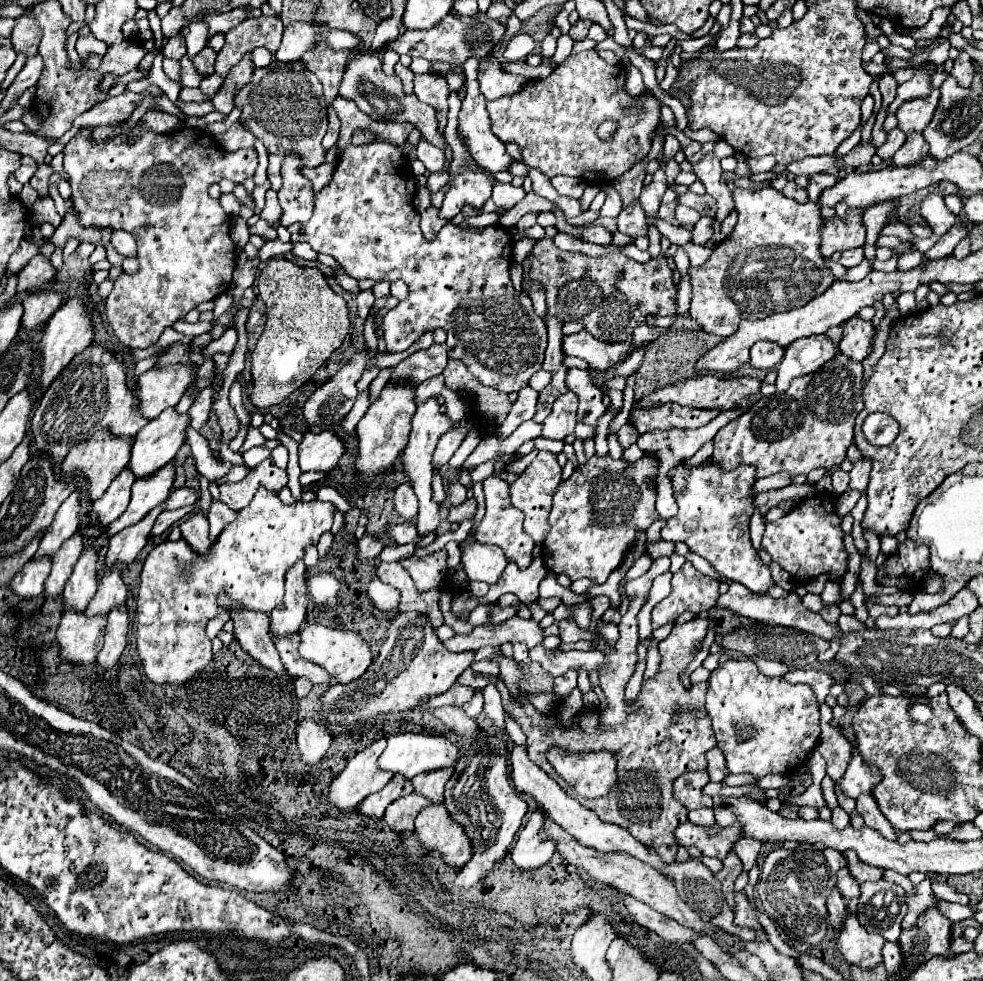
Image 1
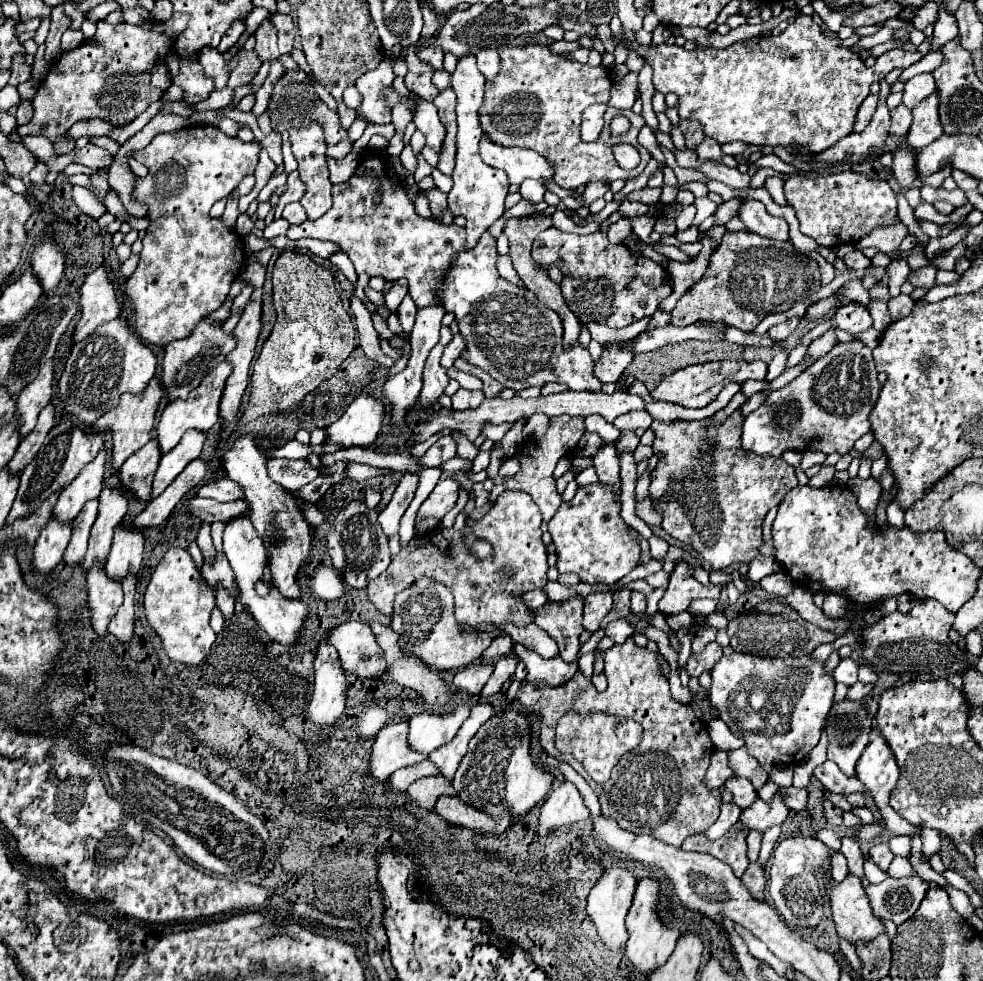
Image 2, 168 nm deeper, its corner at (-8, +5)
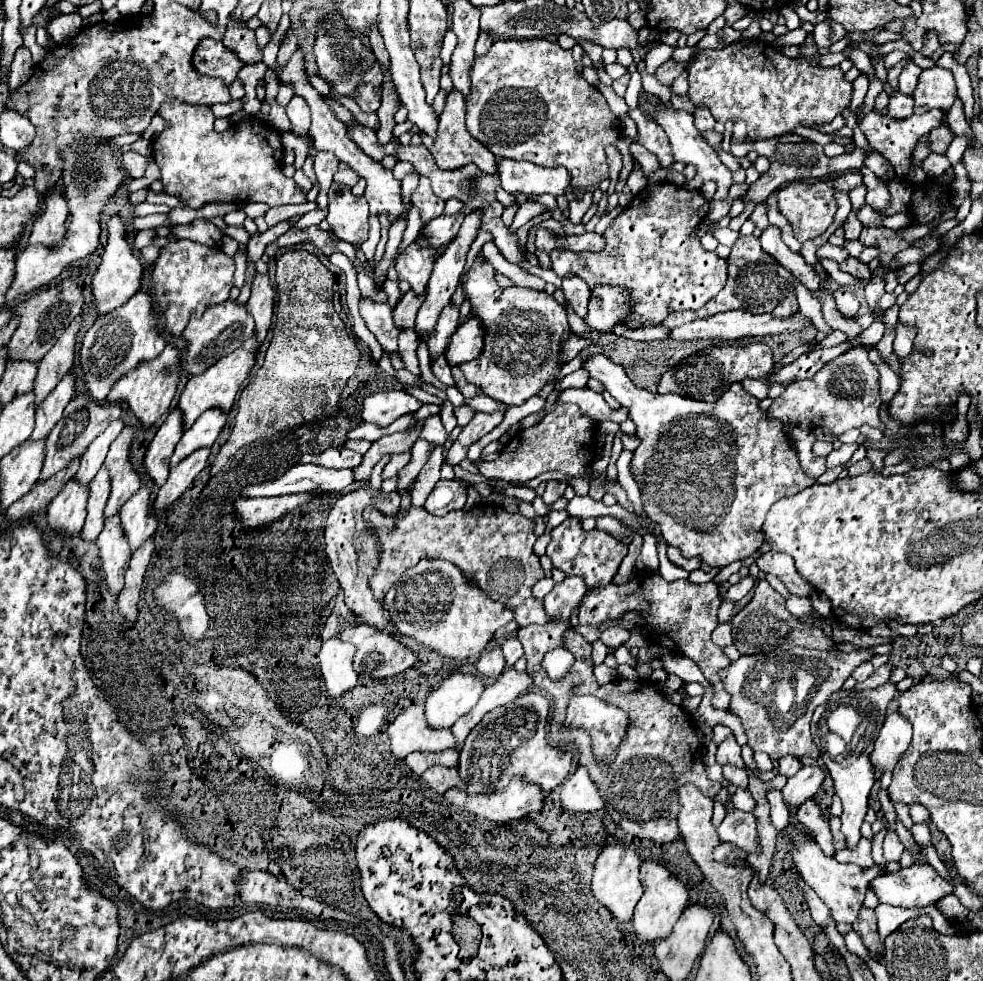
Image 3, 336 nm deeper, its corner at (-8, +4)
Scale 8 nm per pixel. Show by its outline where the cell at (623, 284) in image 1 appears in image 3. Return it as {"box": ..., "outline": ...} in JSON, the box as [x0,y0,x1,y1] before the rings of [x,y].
{"box":[586,286,630,332],"outline":[[[596,286],[590,294],[586,322],[600,332],[608,332],[630,314],[630,294],[616,286]]]}

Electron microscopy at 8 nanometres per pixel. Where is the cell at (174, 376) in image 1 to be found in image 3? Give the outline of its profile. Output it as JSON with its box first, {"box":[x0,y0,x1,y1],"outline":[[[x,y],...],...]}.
{"box":[182,300,254,376],"outline":[[[226,300],[218,306],[210,306],[200,318],[192,318],[188,328],[184,330],[184,338],[188,342],[188,354],[182,362],[182,368],[190,376],[196,376],[214,362],[218,362],[222,356],[240,348],[242,342],[252,334],[254,334],[254,320],[250,318],[246,304],[238,304],[236,300]]]}

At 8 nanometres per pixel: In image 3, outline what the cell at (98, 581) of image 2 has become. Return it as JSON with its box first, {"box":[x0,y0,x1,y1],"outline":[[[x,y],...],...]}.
{"box":[96,514,132,596],"outline":[[[118,514],[114,518],[106,520],[106,526],[102,534],[96,540],[100,548],[100,560],[102,560],[102,570],[106,574],[106,582],[110,586],[110,592],[118,596],[118,592],[124,586],[124,572],[130,562],[132,550],[126,546],[126,536],[122,534],[122,528],[118,526]]]}

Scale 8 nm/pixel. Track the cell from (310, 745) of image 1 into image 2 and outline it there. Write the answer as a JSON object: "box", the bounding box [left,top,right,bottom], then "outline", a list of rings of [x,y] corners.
{"box":[308,661,346,727],"outline":[[[326,661],[316,671],[314,697],[308,707],[308,717],[318,727],[330,727],[340,721],[346,705],[346,679],[340,663]]]}

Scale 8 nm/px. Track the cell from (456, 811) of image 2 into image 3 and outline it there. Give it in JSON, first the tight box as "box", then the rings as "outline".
{"box":[444,776,544,824],"outline":[[[514,776],[506,790],[494,794],[468,794],[460,788],[450,788],[444,796],[450,804],[498,824],[520,820],[544,806],[542,790],[538,790],[534,782],[526,782],[522,776]]]}

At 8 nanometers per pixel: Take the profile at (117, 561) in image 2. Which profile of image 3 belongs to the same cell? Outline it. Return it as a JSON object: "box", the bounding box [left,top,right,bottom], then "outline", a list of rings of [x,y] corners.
{"box":[120,486,158,550],"outline":[[[140,486],[120,510],[122,530],[128,536],[132,550],[136,550],[146,538],[150,538],[158,526],[154,508],[150,504],[150,494],[150,486]]]}

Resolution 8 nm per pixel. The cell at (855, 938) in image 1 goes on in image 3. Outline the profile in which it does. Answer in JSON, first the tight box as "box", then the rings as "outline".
{"box":[784,828,882,924],"outline":[[[786,828],[784,830],[784,836],[786,836],[788,844],[792,846],[790,848],[790,854],[792,854],[794,864],[796,864],[796,870],[800,872],[800,876],[804,878],[804,882],[816,890],[816,894],[830,908],[830,914],[832,914],[832,918],[836,922],[848,922],[848,924],[852,924],[858,918],[858,912],[862,908],[866,888],[870,886],[870,882],[876,876],[882,874],[880,868],[878,866],[872,866],[872,868],[864,870],[864,868],[860,868],[856,864],[840,864],[836,858],[826,856],[820,850],[820,846],[810,836],[806,836],[806,834],[798,832],[798,830]]]}

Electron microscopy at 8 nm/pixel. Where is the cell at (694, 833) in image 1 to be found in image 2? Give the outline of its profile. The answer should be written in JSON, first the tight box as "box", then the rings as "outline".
{"box":[738,795,788,833],"outline":[[[774,795],[772,803],[764,803],[762,799],[758,799],[750,809],[744,809],[738,819],[738,825],[746,827],[748,831],[756,829],[764,833],[766,829],[780,825],[786,819],[786,815],[788,815],[788,807],[782,803],[780,795]]]}

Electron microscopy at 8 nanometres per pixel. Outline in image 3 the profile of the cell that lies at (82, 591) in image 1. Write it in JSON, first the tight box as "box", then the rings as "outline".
{"box":[106,426,140,516],"outline":[[[124,426],[124,430],[112,442],[110,452],[106,456],[106,466],[112,478],[112,492],[106,504],[106,516],[116,514],[122,508],[122,504],[140,488],[140,474],[134,470],[130,462],[132,436],[134,436],[134,428]]]}

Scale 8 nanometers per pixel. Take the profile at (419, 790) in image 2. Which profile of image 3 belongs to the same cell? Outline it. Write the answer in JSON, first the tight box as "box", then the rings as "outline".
{"box":[422,766,464,794],"outline":[[[432,766],[428,768],[422,778],[430,784],[430,788],[438,794],[444,794],[448,788],[452,786],[458,786],[458,788],[464,788],[464,782],[458,774],[456,768],[446,768],[446,766]]]}

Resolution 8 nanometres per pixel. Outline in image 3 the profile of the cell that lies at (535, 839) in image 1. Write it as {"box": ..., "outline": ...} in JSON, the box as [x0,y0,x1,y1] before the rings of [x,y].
{"box":[560,766,604,812],"outline":[[[578,766],[576,772],[564,782],[560,800],[562,806],[572,812],[596,812],[604,806],[604,800],[598,794],[598,786],[584,766]]]}

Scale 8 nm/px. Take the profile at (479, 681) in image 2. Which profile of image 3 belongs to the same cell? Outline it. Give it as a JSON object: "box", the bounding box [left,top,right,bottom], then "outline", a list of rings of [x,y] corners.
{"box":[476,646,506,680],"outline":[[[498,646],[498,648],[482,654],[482,658],[476,662],[476,670],[478,670],[476,674],[482,676],[482,678],[494,680],[494,678],[498,678],[502,674],[504,666],[506,666],[506,658],[502,654],[502,648]]]}

